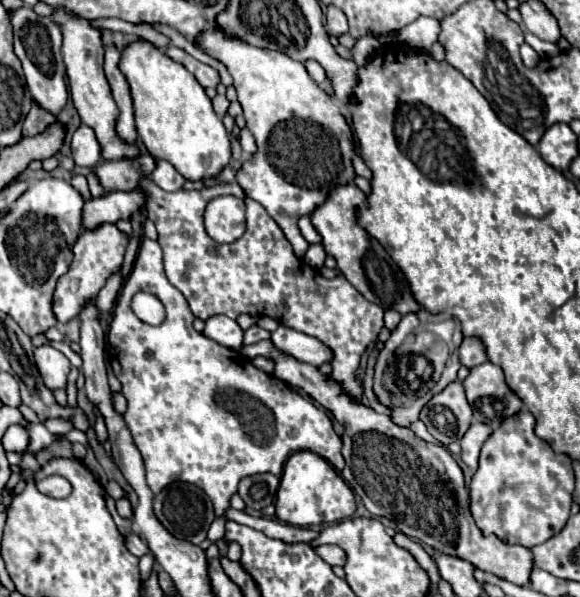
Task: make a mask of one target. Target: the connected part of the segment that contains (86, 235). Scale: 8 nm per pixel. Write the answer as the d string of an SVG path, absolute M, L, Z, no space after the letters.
M103 224L99 230L83 232L73 244L73 262L69 270L59 278L57 290L53 296L53 312L59 324L67 324L77 318L87 302L97 298L97 292L105 286L107 278L115 274L123 264L123 254L129 244L129 236L123 234L115 224Z

